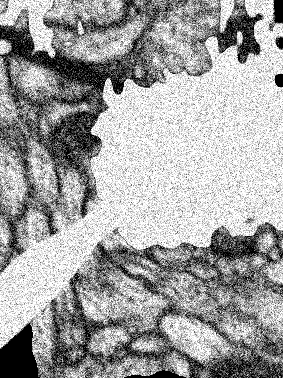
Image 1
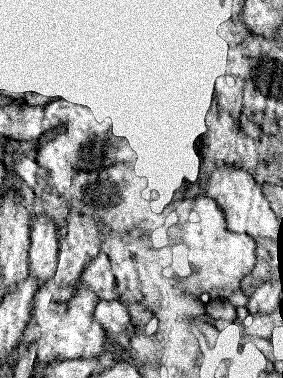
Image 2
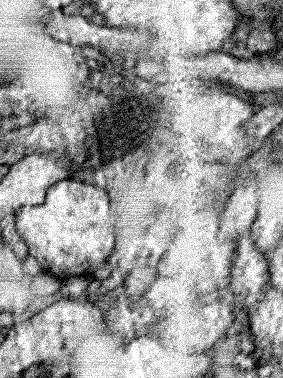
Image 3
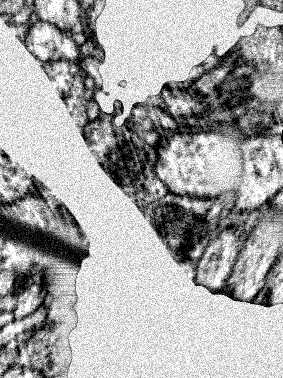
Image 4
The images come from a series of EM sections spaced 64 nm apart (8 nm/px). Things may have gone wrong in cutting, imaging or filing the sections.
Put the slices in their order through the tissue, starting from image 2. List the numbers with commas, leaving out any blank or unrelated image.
2, 3, 1, 4

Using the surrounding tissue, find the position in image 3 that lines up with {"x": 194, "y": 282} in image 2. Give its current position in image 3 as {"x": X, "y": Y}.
{"x": 68, "y": 262}

